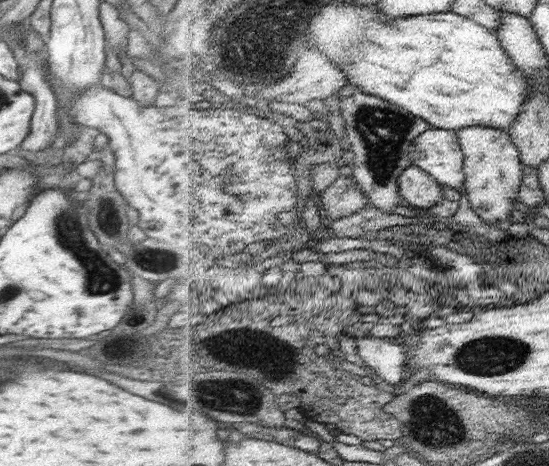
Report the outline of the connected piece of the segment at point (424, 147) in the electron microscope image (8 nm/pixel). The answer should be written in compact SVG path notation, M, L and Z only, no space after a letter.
M432 127L410 148L414 164L430 172L443 186L466 184L466 153L458 131Z

